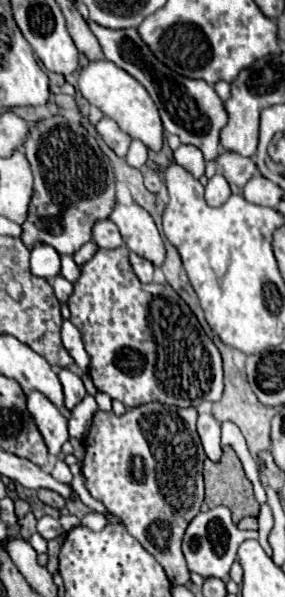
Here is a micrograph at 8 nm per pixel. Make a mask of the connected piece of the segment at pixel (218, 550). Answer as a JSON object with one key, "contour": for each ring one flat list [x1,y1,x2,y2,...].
{"contour":[[214,507,210,511,200,511,188,525,182,541,182,551,188,563,188,569,192,573,198,573,202,577,218,577,222,579,228,575,234,559,236,559,236,549,242,541,258,537,256,531,242,531,238,529,232,519,230,519,230,509,228,507]]}

